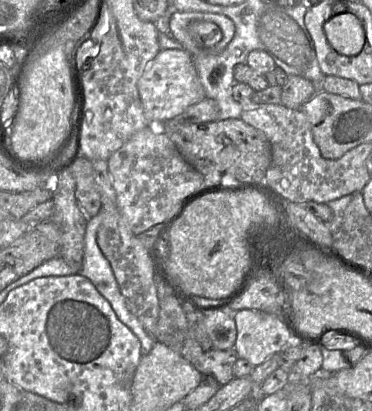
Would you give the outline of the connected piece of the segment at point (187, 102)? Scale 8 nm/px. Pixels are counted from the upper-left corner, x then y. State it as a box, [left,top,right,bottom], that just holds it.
[138,49,206,124]

